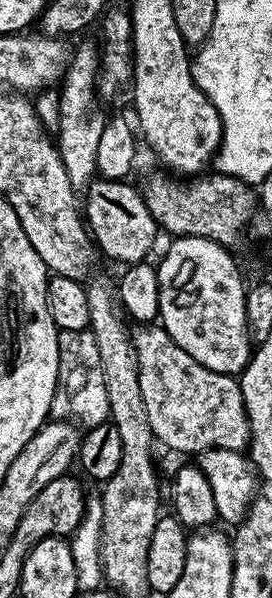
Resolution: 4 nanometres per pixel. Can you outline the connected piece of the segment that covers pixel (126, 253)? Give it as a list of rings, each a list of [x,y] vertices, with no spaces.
[[[94,179],[84,194],[84,220],[97,248],[102,249],[114,261],[142,263],[147,260],[154,236],[160,233],[160,226],[148,211],[146,198],[129,185],[130,181]]]

